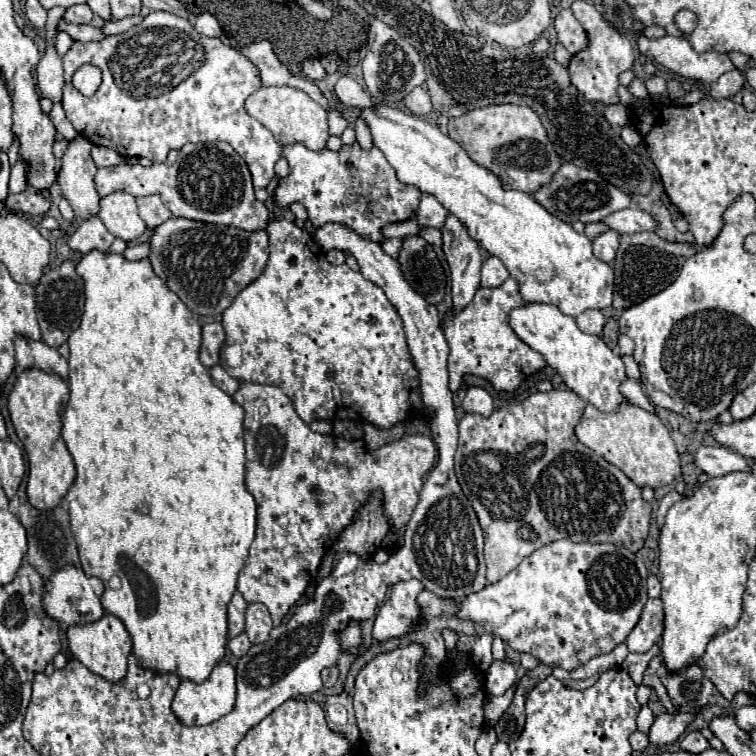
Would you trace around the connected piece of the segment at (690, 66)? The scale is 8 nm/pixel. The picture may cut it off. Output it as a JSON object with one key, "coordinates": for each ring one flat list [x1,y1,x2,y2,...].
{"coordinates":[[662,37,662,39,638,39,638,49,648,59,664,65,666,69,696,79,700,83,716,83,720,75,726,71,732,71,734,65,728,59,726,53,718,51,706,51,698,53,690,47,690,43,684,37]]}

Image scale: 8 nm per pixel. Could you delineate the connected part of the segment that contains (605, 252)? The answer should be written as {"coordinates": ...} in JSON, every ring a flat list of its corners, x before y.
{"coordinates":[[606,231,600,233,592,239,594,245,594,255,606,263,612,263,616,257,616,249,618,249,618,233,616,231]]}

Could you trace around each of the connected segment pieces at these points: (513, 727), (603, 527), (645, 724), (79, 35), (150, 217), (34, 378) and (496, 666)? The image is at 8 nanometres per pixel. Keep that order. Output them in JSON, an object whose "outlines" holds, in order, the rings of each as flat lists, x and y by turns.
{"outlines":[[[522,683,516,685,516,693,514,693,514,701,508,707,508,711,500,717,500,721,494,725,498,741,510,743,512,739,518,739,522,729,524,729,524,701,526,701,526,687]],[[552,389,550,393,536,392,530,395,528,399,524,399,522,403,514,403,514,405,506,405,498,411,494,411,490,417,482,417,482,415,472,415,466,413,460,421,460,441,458,441,458,451,456,451,456,477,460,481,460,487,464,491,464,495,468,497,470,505,474,507,480,527,484,531,484,557,486,557,486,567,488,567,488,583,498,583,504,575,508,575,514,567,518,567,518,563,532,555,536,549,552,543,552,541,572,541,572,543,582,543,582,541,590,541,590,543,614,543,618,547,626,547,632,553,636,553,646,535,648,535,648,525,650,525,650,503,646,503,640,495,640,487,636,487,618,467,610,465,608,461,604,461,604,457,596,455,592,449,588,449,586,445,582,445,576,435,574,435,574,427,580,421,580,415,586,407,586,401,580,399,574,391,570,389]],[[644,705,642,711,640,711,640,715,638,715,638,729,640,729,642,733,648,733,650,727,652,727,652,721,654,721,654,715,652,715,652,711,648,709,648,705]],[[60,21,58,29,66,31,72,39,84,41,84,43,86,41,100,41,106,37,100,27,92,27,92,25,66,25,66,21]],[[148,195,148,197,138,197,136,199,138,209,140,209,140,217,144,219,144,223,154,229,160,223,168,221,172,217,172,213,166,209,166,205,162,203,160,195]],[[28,369,24,371,8,397,8,409,12,423,16,427,18,437,24,443,24,449,28,451,28,485,26,495,32,507,40,511,56,509,62,497,68,493,76,479,76,467,72,461,72,455,61,438,62,413,68,403,68,385,58,377,44,373,40,369]],[[494,661,486,673,486,691,504,695,516,683,516,669,508,661]]]}

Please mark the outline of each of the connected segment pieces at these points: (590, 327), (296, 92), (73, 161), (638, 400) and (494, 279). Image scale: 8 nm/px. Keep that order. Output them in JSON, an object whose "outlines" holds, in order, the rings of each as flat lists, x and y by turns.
{"outlines":[[[584,311,576,317,578,327,588,333,588,335,600,335,606,323,606,317,602,315,602,311]],[[260,87,246,99,246,111,250,117,258,119,266,129,272,131,276,141,286,147,292,143,304,143,308,149,320,151,328,141,328,113,312,101,304,91,294,87]],[[84,137,70,141,58,171,58,187,70,201,76,219,80,221,90,219,100,211,100,195,94,185,94,175,98,169,92,161,90,149,92,143]],[[626,379,622,385,620,385,620,391,622,395,632,403,632,405,638,405,642,407,644,411,648,413,656,413,656,407,652,405,652,401,648,399,648,395,644,393,644,387,632,379]],[[488,257,482,263,482,287,498,287,500,283,504,283,510,277,508,269,504,267,504,263,500,263,500,259,496,257]]]}

